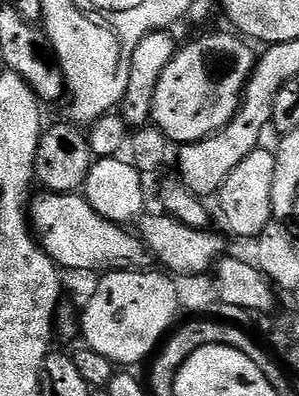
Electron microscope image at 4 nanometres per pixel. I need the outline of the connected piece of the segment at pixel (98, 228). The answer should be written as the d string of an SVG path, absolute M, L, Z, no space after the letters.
M42 193L42 196L35 198L30 204L30 226L42 248L43 251L49 253L50 258L58 264L59 268L65 269L66 267L70 271L98 271L97 273L105 273L107 271L144 271L151 266L152 256L147 249L146 244L142 242L141 238L137 234L131 233L129 235L125 230L127 229L121 223L113 223L108 221L104 217L100 217L100 213L96 213L96 209L92 209L92 205L87 201L85 194L75 193L67 195Z

